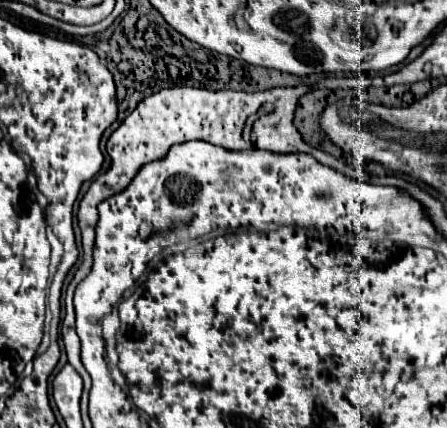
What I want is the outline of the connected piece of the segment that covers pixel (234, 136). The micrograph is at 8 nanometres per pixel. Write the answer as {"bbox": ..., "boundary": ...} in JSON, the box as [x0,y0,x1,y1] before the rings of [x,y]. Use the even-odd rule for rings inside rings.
{"bbox":[62,86,392,400],"boundary":[[[174,86],[174,88],[164,88],[148,98],[144,98],[132,112],[130,116],[120,124],[120,128],[110,136],[108,140],[108,154],[112,158],[112,166],[108,172],[104,172],[102,176],[98,176],[88,192],[84,194],[84,198],[80,200],[80,208],[78,208],[78,228],[82,232],[82,246],[84,246],[84,262],[78,268],[74,280],[68,286],[66,292],[66,316],[62,322],[62,340],[64,340],[64,348],[68,354],[68,362],[76,368],[76,372],[84,378],[84,394],[82,398],[88,400],[88,392],[90,392],[90,376],[84,370],[82,362],[80,362],[80,340],[78,334],[74,330],[74,306],[72,306],[72,294],[78,286],[80,280],[84,280],[92,268],[92,248],[94,248],[94,238],[96,238],[96,224],[98,224],[98,204],[104,202],[106,198],[122,192],[132,178],[136,176],[136,172],[152,162],[152,160],[162,160],[168,154],[168,148],[180,142],[188,142],[188,140],[208,140],[210,144],[228,148],[228,150],[248,150],[248,148],[258,148],[258,150],[268,150],[268,152],[276,152],[276,154],[310,154],[314,156],[320,164],[336,170],[343,175],[358,180],[360,182],[368,182],[375,185],[390,185],[392,182],[390,175],[376,176],[368,175],[365,172],[359,172],[349,166],[342,160],[332,158],[330,154],[324,154],[322,150],[316,150],[312,146],[308,146],[300,132],[294,128],[292,124],[292,116],[296,110],[296,100],[306,94],[314,86],[292,86],[292,87],[276,87],[272,90],[264,90],[264,92],[234,92],[234,90],[220,90],[220,92],[212,92],[212,90],[204,90],[204,88],[190,88],[190,86]],[[250,120],[250,132],[248,138],[242,138],[244,126]]]}

